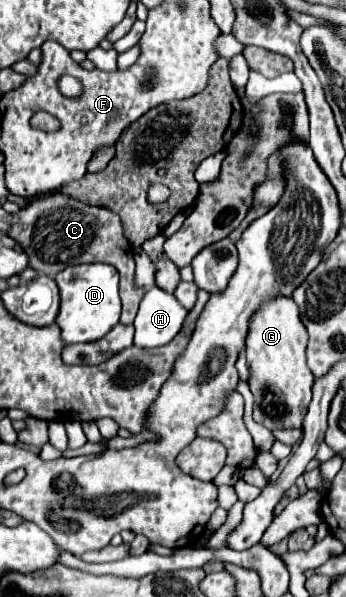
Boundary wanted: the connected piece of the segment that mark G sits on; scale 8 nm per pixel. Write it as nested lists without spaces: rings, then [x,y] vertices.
[[[279,293],[261,301],[259,309],[249,319],[245,355],[249,365],[249,387],[255,397],[253,419],[271,431],[301,427],[307,413],[315,377],[305,361],[305,345],[307,331],[301,325],[293,297]]]

